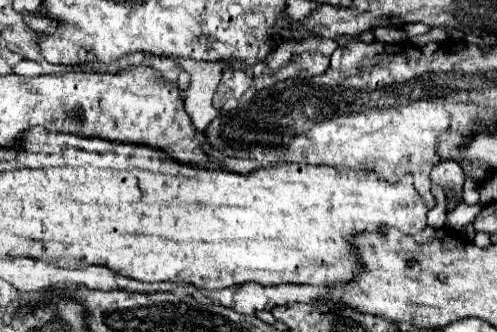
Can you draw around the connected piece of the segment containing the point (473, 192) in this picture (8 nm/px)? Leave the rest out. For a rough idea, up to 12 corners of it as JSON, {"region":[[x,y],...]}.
{"region":[[470,175],[466,177],[462,196],[464,203],[480,203],[479,186]]}

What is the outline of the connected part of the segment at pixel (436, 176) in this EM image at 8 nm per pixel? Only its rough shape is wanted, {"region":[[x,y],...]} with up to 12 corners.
{"region":[[442,159],[432,167],[432,181],[460,193],[464,171]]}

